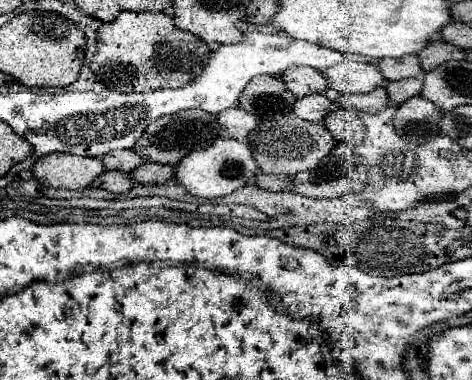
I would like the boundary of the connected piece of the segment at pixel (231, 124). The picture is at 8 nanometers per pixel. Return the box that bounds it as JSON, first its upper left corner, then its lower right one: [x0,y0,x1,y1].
[216,107,256,141]

